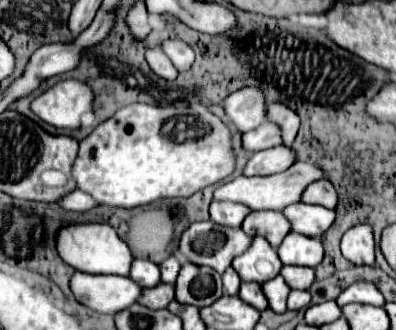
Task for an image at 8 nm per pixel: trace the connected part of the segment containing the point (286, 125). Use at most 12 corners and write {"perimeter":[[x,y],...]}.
{"perimeter":[[273,103],[267,117],[281,127],[283,143],[291,147],[299,117],[287,105]]}

